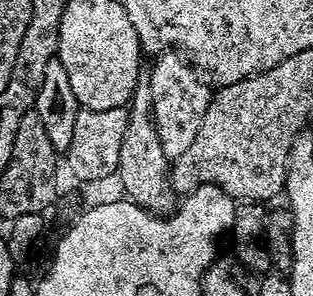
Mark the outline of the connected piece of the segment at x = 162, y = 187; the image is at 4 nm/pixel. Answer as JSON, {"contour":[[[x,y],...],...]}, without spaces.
{"contour":[[[143,67],[139,70],[137,87],[127,105],[127,121],[124,141],[121,142],[117,178],[119,177],[125,191],[124,196],[128,200],[148,213],[166,217],[173,214],[179,199],[171,185],[170,158],[162,150],[155,121],[152,119],[152,105],[151,72]]]}

